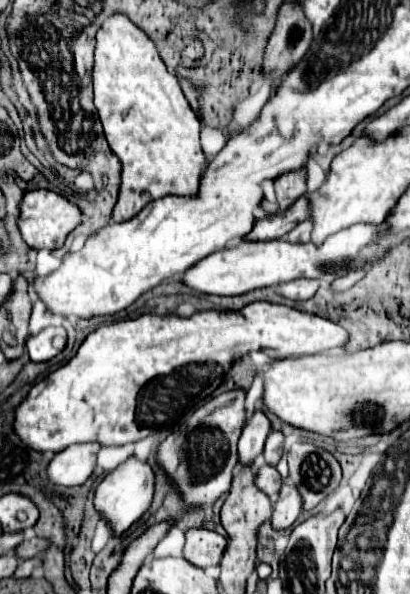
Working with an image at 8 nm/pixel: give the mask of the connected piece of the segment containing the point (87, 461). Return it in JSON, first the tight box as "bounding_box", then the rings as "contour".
{"bounding_box":[48,443,100,487],"contour":[[[80,443],[74,447],[66,447],[56,453],[48,465],[48,479],[54,485],[74,487],[86,483],[96,467],[96,455],[100,451],[100,443]]]}

